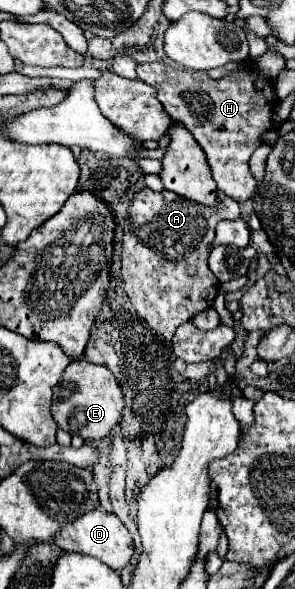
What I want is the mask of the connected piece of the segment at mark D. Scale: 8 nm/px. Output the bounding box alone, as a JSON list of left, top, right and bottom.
[53,509,135,571]

